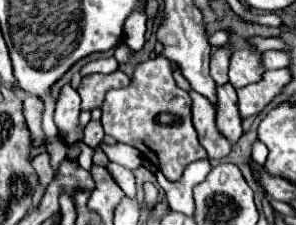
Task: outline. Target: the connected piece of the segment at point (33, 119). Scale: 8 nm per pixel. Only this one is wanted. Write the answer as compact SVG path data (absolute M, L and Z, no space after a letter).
M26 95L24 99L24 117L26 117L26 123L28 123L28 129L30 133L34 135L34 151L32 151L32 157L36 157L38 153L44 151L44 133L42 133L42 114L44 110L43 102L32 95Z

